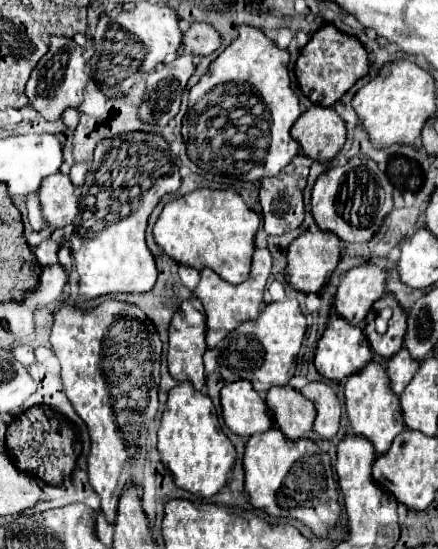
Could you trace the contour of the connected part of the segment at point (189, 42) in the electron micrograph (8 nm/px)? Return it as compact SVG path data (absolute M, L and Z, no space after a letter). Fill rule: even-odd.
M198 22L192 24L190 30L184 34L182 44L184 44L184 52L208 56L220 48L220 36L216 34L214 26L206 26L206 22Z

